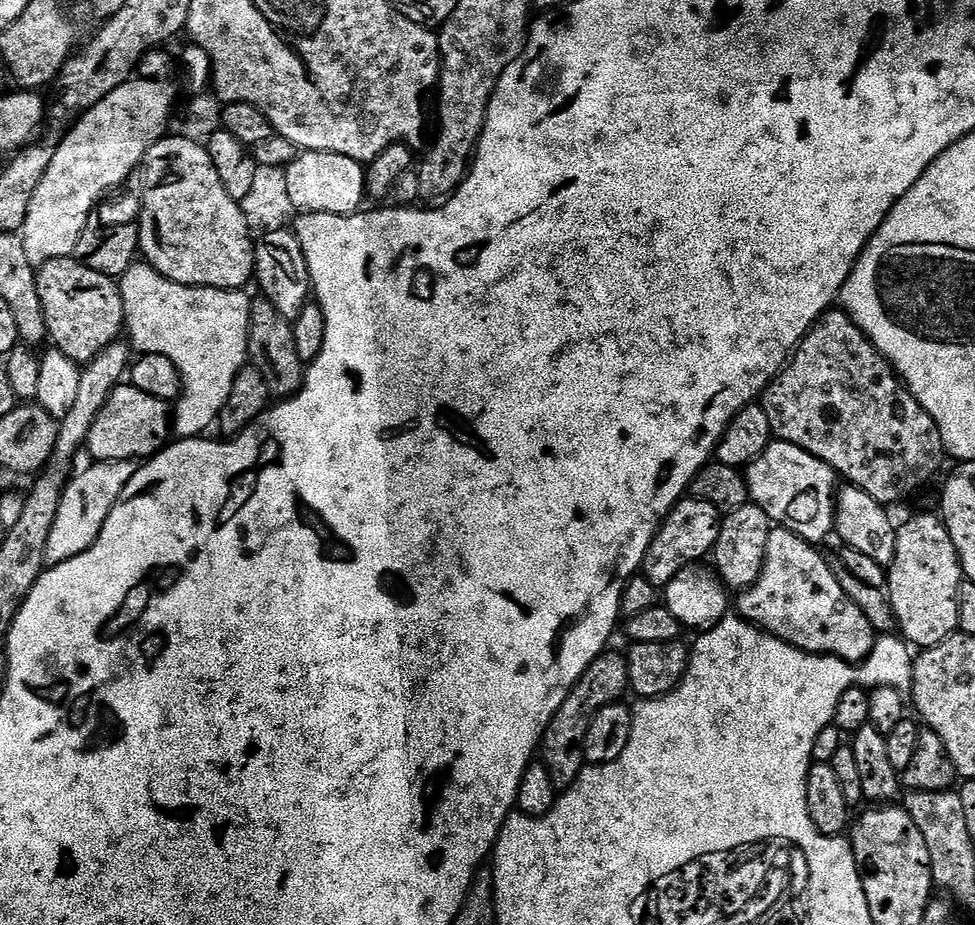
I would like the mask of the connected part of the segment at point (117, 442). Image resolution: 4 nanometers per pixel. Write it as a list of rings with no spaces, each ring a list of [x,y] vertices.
[[[121,382],[106,398],[106,404],[90,426],[87,450],[96,462],[113,464],[119,460],[147,461],[161,452],[174,432],[174,416],[167,400],[142,394],[130,382]]]

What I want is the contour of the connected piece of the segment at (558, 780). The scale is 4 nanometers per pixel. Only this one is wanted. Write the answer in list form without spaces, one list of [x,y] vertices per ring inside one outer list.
[[[606,650],[584,672],[583,678],[569,692],[566,702],[546,726],[542,741],[542,763],[547,768],[557,790],[567,790],[586,767],[584,739],[592,719],[611,704],[621,703],[628,688],[628,664],[613,650]]]

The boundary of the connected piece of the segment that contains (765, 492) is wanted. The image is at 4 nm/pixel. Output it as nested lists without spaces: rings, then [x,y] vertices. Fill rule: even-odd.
[[[773,439],[767,450],[748,465],[746,479],[751,503],[766,510],[775,527],[790,530],[813,546],[820,546],[828,535],[833,535],[838,477],[829,464],[814,458],[814,454],[785,440]]]

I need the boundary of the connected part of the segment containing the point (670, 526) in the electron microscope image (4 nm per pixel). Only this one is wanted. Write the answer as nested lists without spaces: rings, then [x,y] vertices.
[[[685,498],[672,508],[672,512],[664,519],[654,542],[650,542],[650,550],[646,550],[646,558],[642,574],[658,590],[667,584],[679,571],[693,567],[704,555],[711,553],[718,542],[722,514],[710,502],[702,502],[695,498]]]

